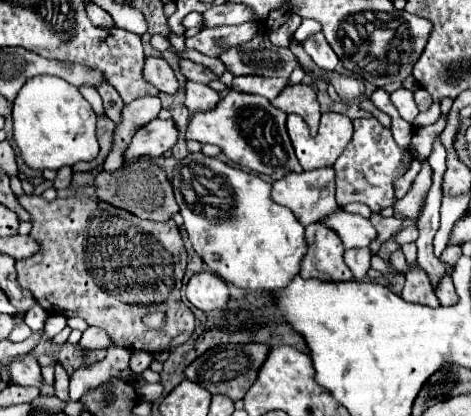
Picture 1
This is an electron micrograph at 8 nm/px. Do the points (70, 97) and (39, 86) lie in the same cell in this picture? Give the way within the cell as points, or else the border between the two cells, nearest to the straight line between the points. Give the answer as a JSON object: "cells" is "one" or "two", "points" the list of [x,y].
{"cells":"one","points":[[55,92]]}

